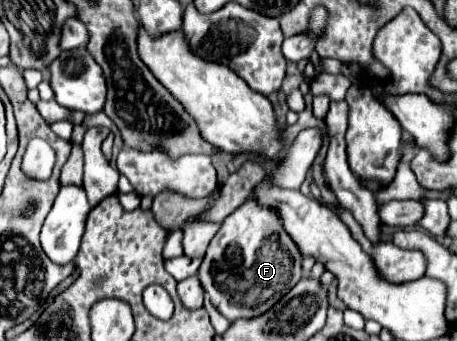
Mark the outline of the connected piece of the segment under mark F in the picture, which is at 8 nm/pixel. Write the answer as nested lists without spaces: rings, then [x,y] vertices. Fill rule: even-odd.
[[[249,197],[223,221],[221,229],[211,239],[197,277],[217,311],[229,321],[235,321],[237,317],[257,317],[257,313],[265,313],[273,307],[275,301],[301,279],[301,259],[303,257],[297,253],[293,241],[289,241],[289,235],[277,225],[277,217],[273,217],[269,209],[261,209],[261,205]]]

